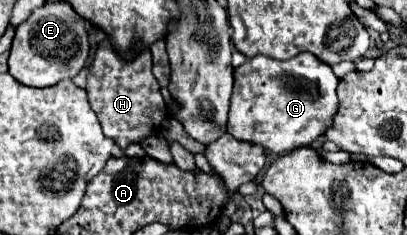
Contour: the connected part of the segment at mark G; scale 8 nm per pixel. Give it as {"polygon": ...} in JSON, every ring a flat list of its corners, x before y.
{"polygon":[[301,52,291,60,253,56,235,68,227,132,275,154,307,146,325,132,337,112,335,88,337,76,331,66,311,52]]}

